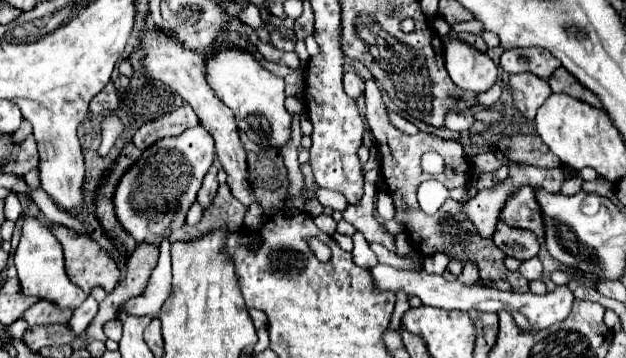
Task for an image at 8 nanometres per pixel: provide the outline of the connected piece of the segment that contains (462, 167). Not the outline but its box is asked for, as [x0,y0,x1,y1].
[365,79,529,293]

